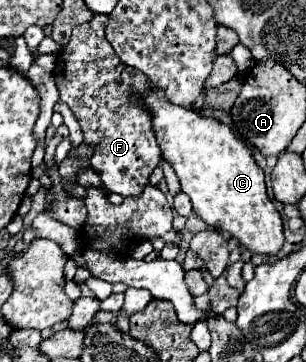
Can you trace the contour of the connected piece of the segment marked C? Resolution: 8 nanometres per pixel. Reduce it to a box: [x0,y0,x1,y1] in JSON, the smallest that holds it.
[145,88,283,256]

